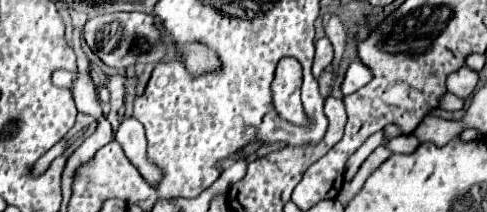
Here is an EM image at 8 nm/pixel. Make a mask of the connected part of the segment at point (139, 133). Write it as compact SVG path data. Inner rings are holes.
M126 118L116 134L116 142L120 142L126 156L139 170L143 178L151 183L151 179L161 179L161 170L147 158L147 138L144 128L136 118Z

